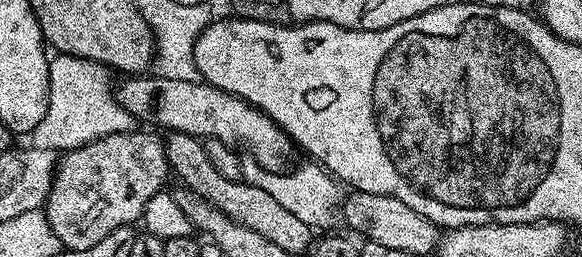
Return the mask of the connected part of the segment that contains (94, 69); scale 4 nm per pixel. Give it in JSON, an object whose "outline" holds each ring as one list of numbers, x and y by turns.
{"outline":[[56,53,47,63,49,96,41,124,31,131,30,145,36,150,66,152,114,134,130,134,137,119,115,100,108,67,72,54]]}

